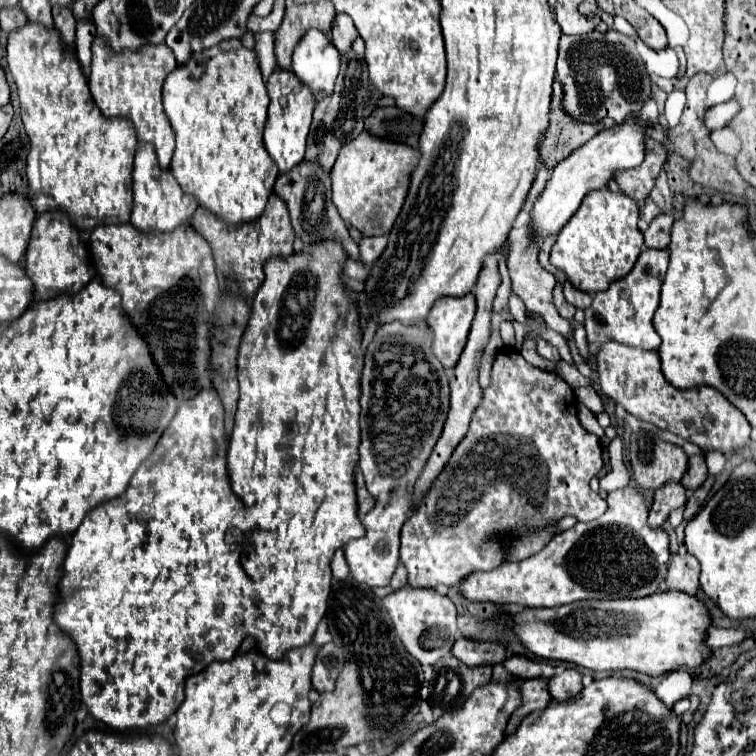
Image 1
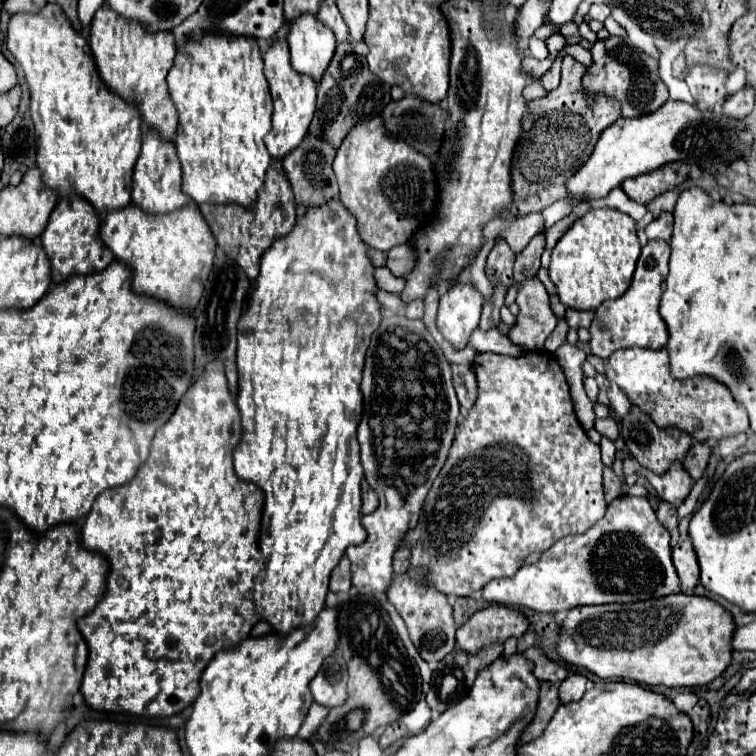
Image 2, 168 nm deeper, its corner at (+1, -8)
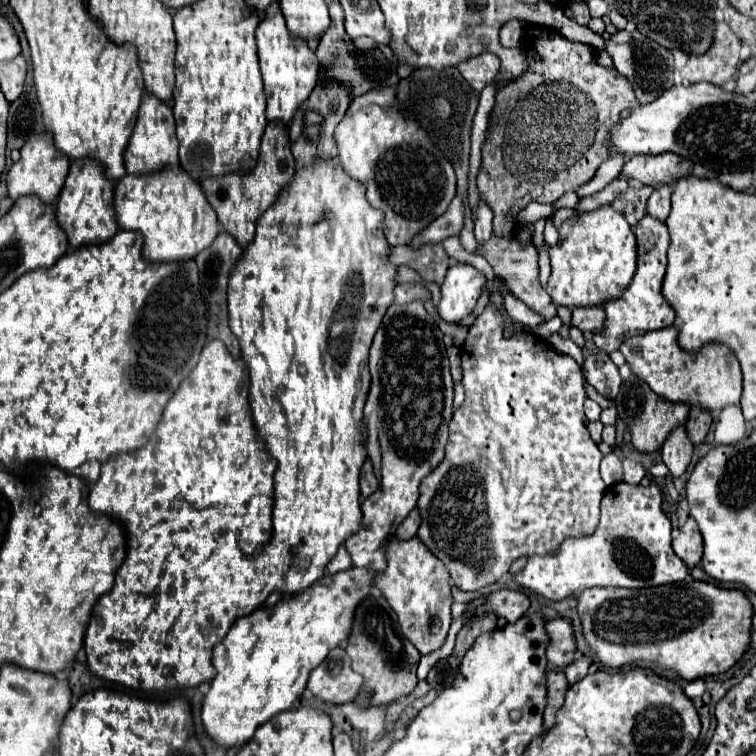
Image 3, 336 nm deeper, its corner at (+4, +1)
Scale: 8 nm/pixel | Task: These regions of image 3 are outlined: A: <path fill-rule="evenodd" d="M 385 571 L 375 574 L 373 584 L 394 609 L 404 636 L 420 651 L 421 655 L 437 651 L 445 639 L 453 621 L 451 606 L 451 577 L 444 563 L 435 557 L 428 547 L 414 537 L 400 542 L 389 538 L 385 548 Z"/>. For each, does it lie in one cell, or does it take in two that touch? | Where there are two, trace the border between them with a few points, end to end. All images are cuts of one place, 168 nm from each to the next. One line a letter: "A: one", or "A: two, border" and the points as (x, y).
A: one

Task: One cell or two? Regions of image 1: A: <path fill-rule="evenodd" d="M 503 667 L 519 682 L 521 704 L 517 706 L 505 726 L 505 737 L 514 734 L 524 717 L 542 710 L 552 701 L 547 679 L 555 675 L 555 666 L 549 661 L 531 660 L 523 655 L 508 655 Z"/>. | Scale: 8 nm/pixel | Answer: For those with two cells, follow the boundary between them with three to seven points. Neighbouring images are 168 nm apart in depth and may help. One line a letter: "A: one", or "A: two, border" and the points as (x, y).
A: two, border (546, 679), (534, 677), (519, 682)

